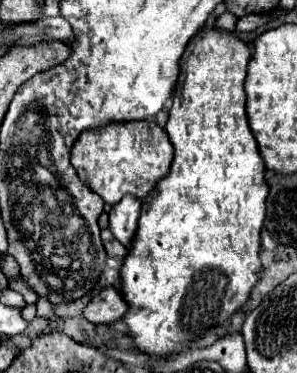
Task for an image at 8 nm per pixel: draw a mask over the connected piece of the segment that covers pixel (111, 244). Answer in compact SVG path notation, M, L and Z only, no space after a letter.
M116 239L104 242L104 248L109 257L120 257L122 259L126 255L126 247L122 243L118 243Z

